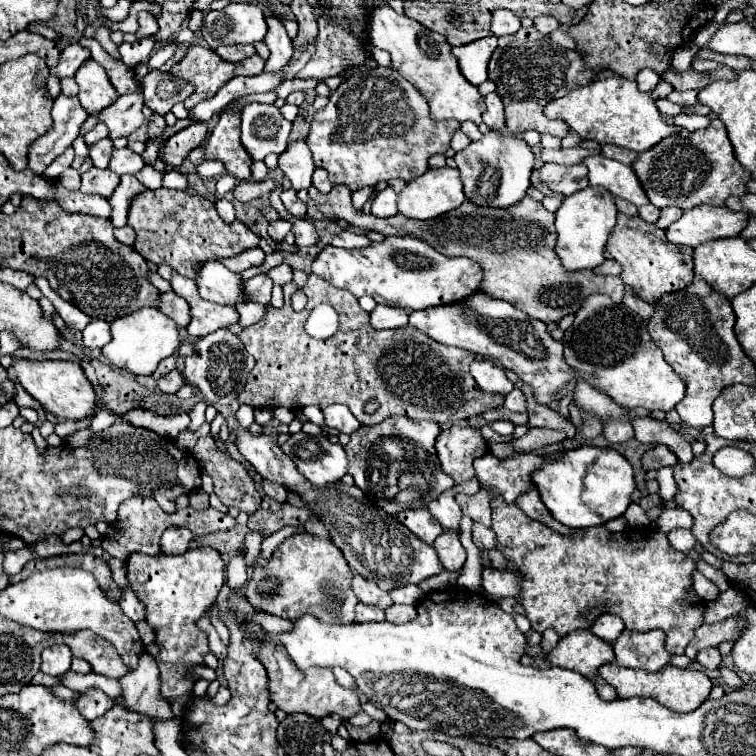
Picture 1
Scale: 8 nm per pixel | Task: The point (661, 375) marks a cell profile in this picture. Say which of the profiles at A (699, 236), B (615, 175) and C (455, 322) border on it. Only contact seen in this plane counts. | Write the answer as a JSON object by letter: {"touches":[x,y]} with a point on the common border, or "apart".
{"A":"apart","B":"apart","C":{"touches":[602,391]}}

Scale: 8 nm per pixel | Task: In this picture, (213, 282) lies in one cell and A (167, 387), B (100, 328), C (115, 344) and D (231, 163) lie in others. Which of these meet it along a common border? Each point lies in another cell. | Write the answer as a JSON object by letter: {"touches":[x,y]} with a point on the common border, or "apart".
{"A":"apart","B":"apart","C":"apart","D":"apart"}

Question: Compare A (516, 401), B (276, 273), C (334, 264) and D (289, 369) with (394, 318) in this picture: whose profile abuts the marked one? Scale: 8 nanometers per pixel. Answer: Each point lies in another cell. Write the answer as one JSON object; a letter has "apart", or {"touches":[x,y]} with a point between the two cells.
{"A":"apart","B":"apart","C":{"touches":[395,306]},"D":{"touches":[385,328]}}

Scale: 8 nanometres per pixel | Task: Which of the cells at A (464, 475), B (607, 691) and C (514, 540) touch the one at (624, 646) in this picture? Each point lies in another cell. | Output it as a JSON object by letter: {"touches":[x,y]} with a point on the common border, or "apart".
{"A":"apart","B":{"touches":[614,653]},"C":{"touches":[653,629]}}

